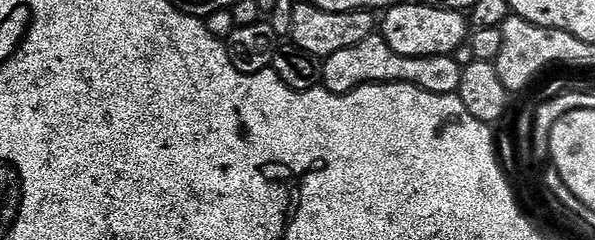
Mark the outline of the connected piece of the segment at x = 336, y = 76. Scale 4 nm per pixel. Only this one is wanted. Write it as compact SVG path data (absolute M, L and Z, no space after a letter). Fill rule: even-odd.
M373 35L370 39L362 39L354 47L346 47L343 51L334 51L334 55L323 58L318 69L318 77L323 88L331 93L349 93L359 85L413 85L422 91L430 91L434 95L456 93L460 88L462 68L451 57L446 55L430 55L429 57L411 57L398 55L398 51L390 51L386 39Z

